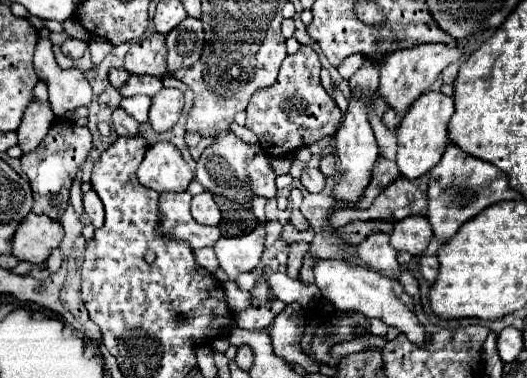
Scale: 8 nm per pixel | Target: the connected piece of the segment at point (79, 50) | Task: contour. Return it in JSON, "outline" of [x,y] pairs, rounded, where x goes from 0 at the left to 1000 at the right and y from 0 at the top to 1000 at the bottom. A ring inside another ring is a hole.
{"outline":[[[129,101],[129,106],[121,106],[121,116],[114,122],[118,127],[118,138],[125,143],[125,148],[133,148],[133,153],[152,153],[156,143],[159,143],[159,132],[163,132],[163,111],[156,111],[156,106],[144,106],[144,101]]]}

